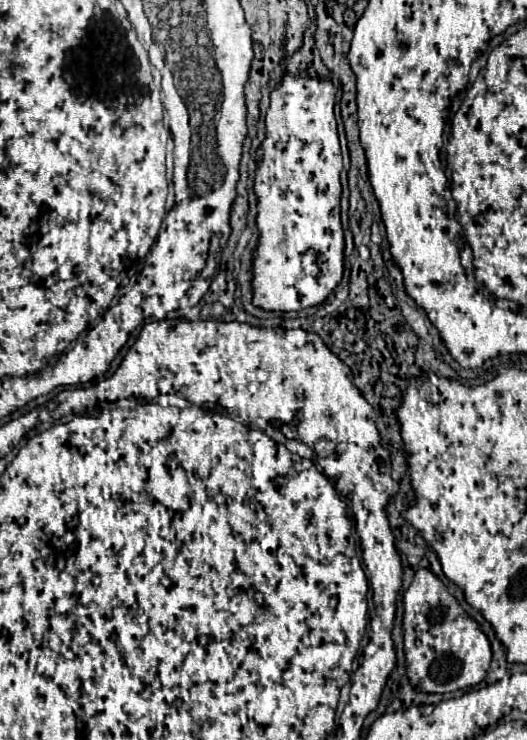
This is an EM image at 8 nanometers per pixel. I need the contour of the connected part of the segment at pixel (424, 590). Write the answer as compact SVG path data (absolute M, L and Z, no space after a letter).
M425 568L415 572L403 596L403 644L409 684L425 694L447 694L477 686L485 678L491 662L487 636L465 616L441 580Z

